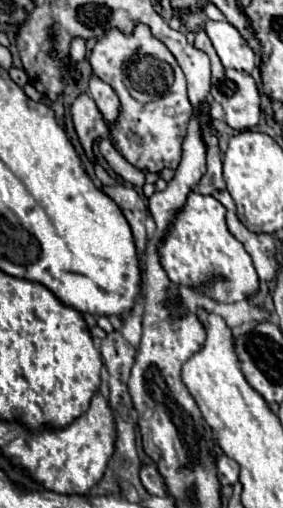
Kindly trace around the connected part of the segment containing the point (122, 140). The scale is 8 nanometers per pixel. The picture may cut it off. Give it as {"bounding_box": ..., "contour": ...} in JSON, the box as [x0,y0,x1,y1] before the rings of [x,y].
{"bounding_box":[90,25,192,173],"contour":[[[138,25],[132,35],[108,31],[92,49],[90,65],[120,97],[120,113],[114,123],[106,123],[116,151],[136,169],[160,173],[164,167],[176,169],[182,159],[182,143],[192,117],[186,99],[186,77],[164,43],[158,43],[146,25]]]}

